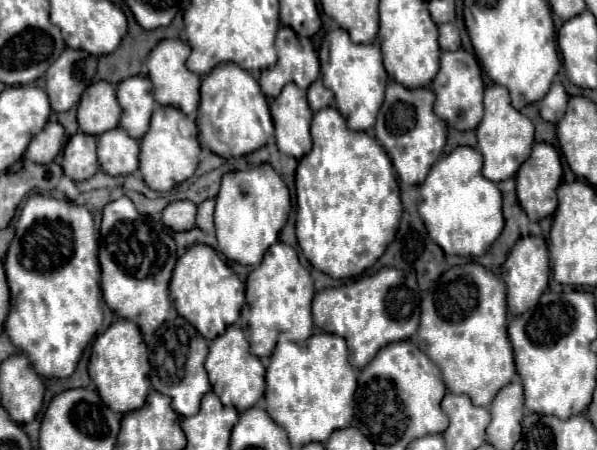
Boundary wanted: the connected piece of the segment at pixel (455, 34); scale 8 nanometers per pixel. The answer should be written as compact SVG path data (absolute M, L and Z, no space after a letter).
M453 23L439 25L439 45L441 45L443 51L453 51L453 49L461 47L459 29Z

